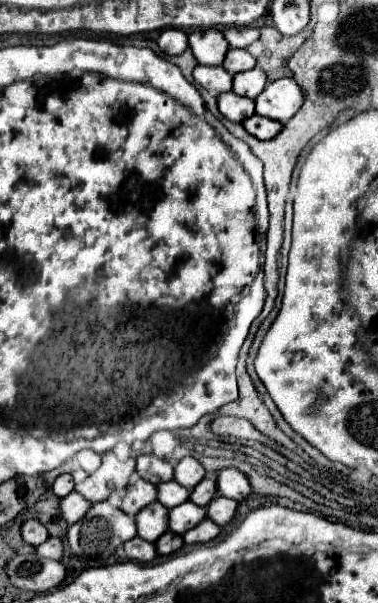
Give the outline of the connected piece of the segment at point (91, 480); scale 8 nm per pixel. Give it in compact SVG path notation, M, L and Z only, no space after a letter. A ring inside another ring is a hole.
M112 451L102 455L102 465L98 471L88 475L82 483L76 485L76 491L88 501L104 501L112 491L122 491L128 485L130 475L136 469L136 459L120 461Z

